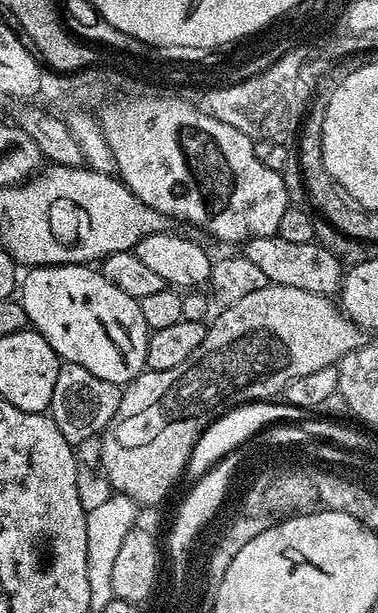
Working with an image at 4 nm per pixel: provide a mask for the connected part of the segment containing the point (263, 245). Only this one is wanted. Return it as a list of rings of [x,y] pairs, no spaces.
[[[265,235],[256,239],[247,239],[244,253],[250,261],[255,262],[263,270],[266,279],[280,287],[304,289],[308,293],[333,296],[341,288],[344,278],[344,264],[337,259],[327,247],[315,241],[312,243],[297,243],[284,241],[273,235]]]

